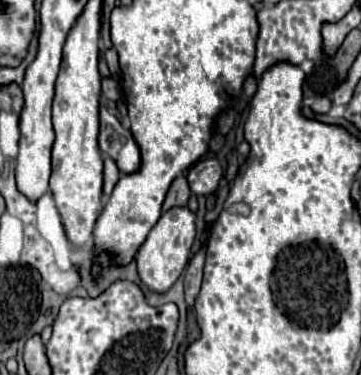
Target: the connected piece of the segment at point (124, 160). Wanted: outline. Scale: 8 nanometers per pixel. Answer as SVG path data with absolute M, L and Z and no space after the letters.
M100 107L100 151L112 157L124 175L132 175L140 169L140 149L128 129L106 109Z

